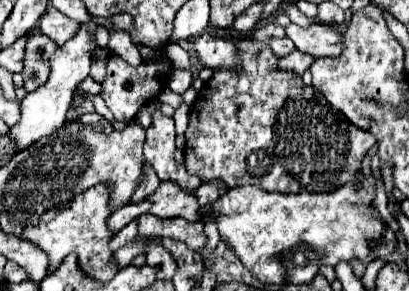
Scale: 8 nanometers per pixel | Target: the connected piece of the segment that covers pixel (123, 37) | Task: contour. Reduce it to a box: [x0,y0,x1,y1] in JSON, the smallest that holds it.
[108,32,142,66]

